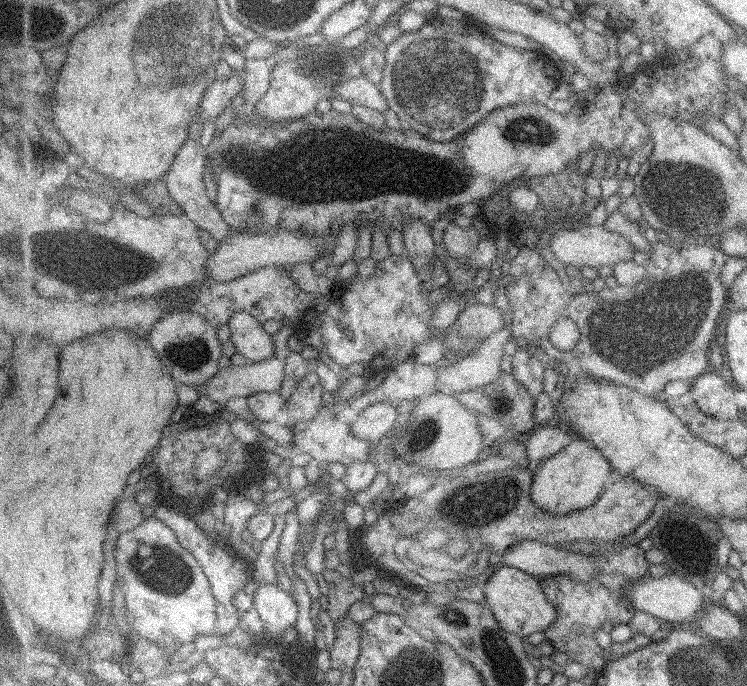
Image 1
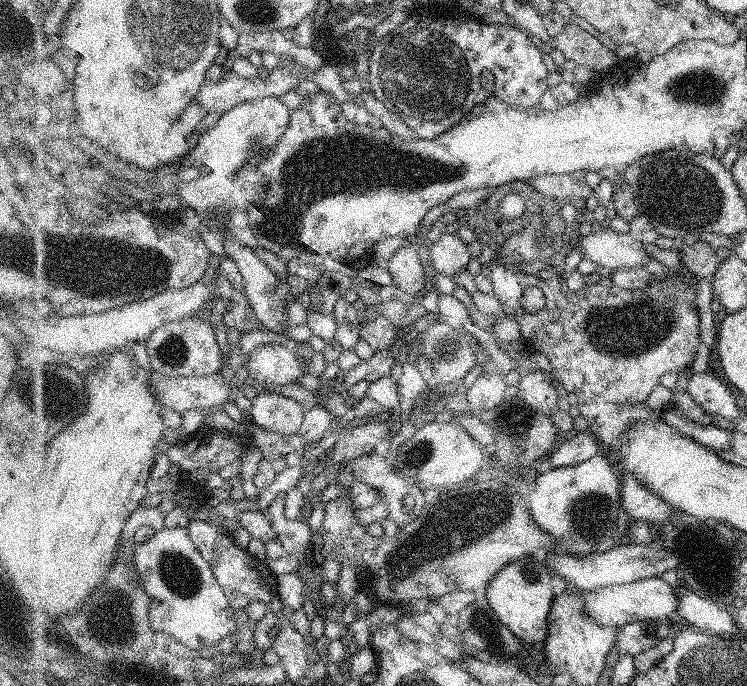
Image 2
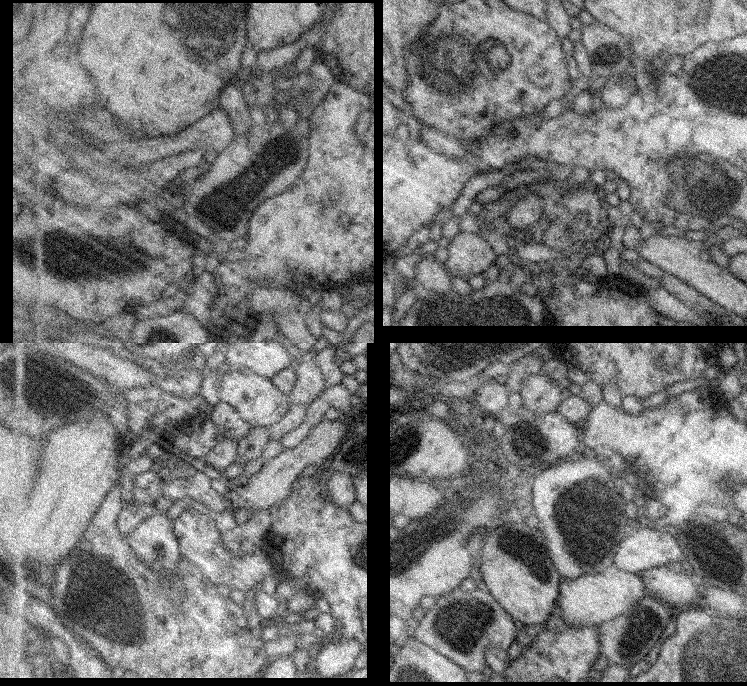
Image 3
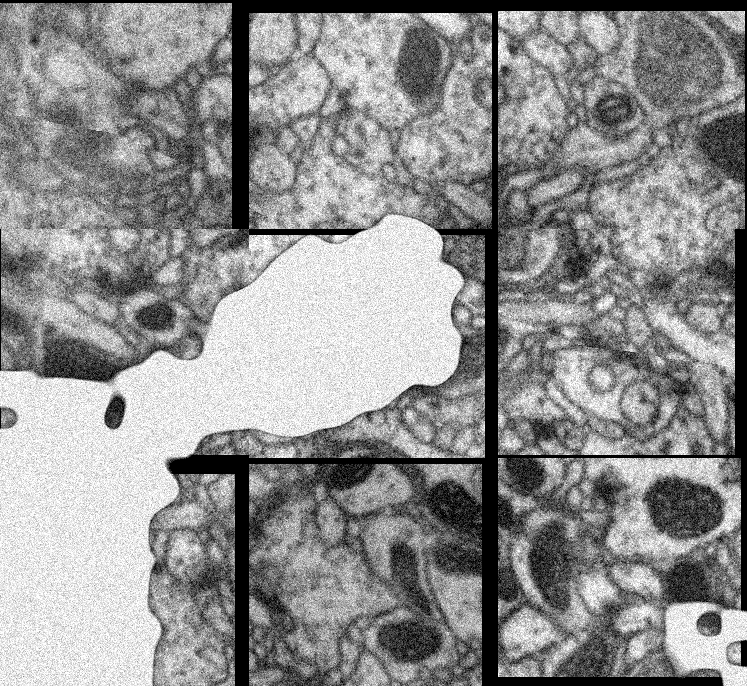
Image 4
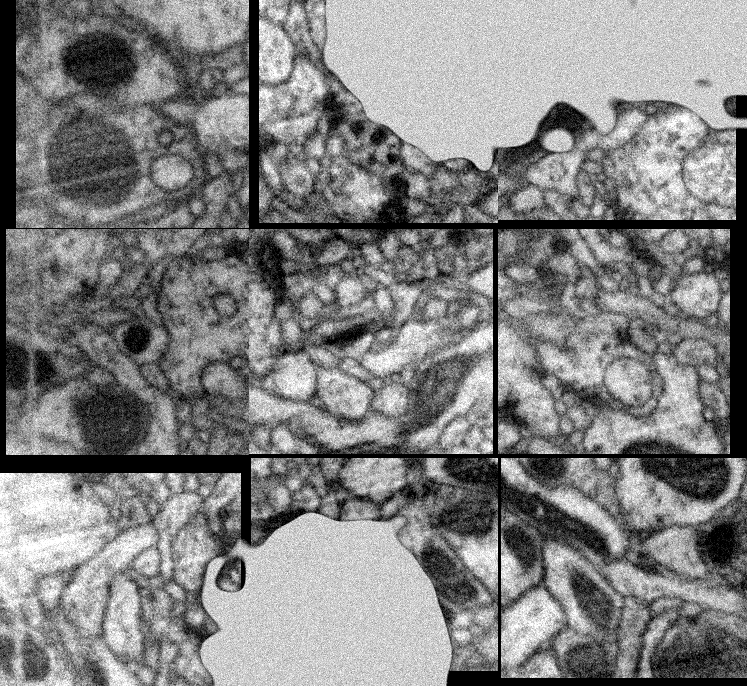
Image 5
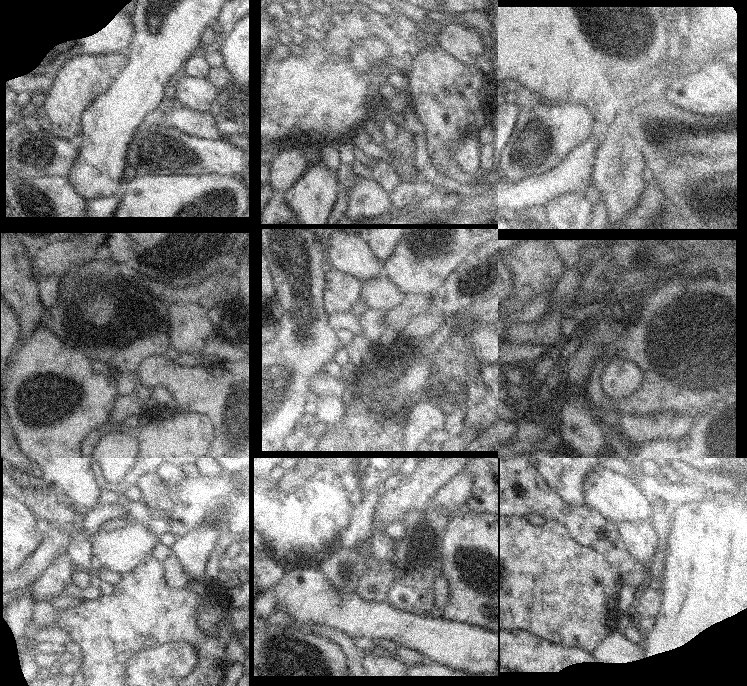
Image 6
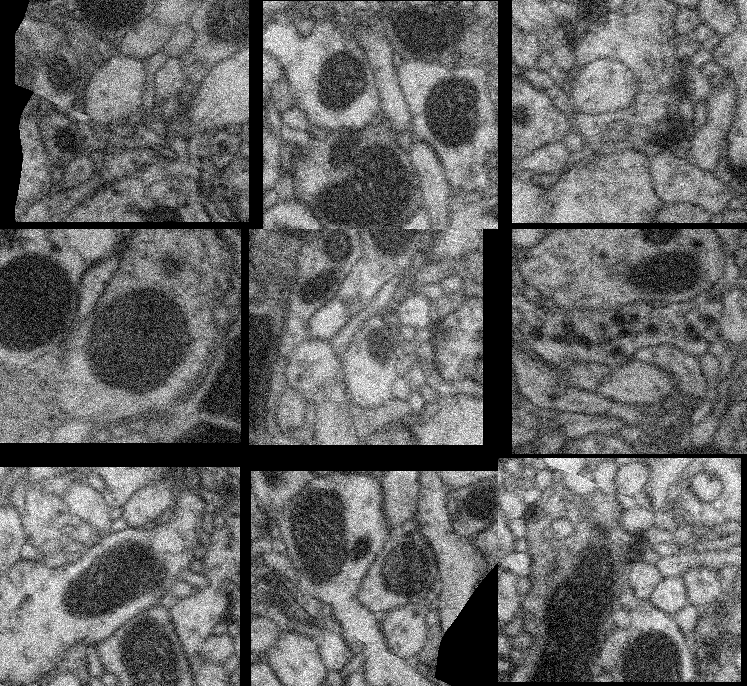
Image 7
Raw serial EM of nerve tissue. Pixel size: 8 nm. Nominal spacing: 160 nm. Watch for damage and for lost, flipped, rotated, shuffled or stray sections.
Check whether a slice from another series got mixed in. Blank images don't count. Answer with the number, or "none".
none

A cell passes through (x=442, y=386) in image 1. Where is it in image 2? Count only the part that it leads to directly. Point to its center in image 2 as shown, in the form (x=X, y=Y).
(x=488, y=394)

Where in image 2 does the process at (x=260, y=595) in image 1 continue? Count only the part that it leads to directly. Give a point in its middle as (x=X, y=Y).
(x=293, y=651)

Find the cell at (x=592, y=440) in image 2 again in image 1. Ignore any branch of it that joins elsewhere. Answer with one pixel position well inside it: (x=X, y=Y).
(x=546, y=443)

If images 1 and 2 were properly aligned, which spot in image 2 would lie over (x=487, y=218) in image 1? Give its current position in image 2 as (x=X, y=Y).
(x=475, y=210)

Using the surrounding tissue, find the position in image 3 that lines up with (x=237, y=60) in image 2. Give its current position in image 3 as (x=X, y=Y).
(x=261, y=71)

